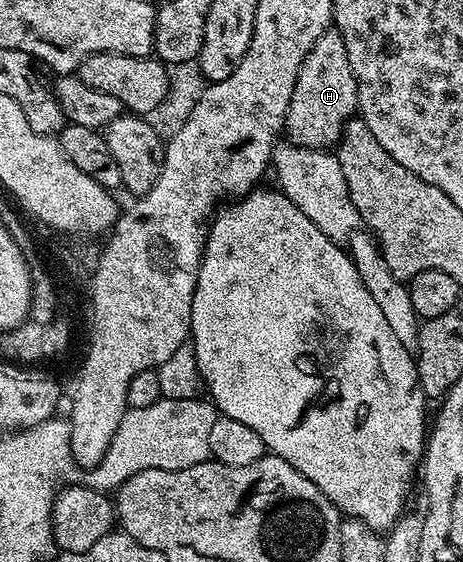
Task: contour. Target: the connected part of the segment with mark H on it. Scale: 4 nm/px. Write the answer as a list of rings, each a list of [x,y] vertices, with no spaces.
[[[334,27],[326,29],[321,35],[321,39],[317,39],[317,43],[301,63],[297,83],[293,87],[293,97],[289,99],[289,111],[285,126],[286,140],[293,145],[310,149],[330,150],[332,147],[338,146],[339,139],[343,135],[343,128],[347,126],[348,121],[356,116],[358,103],[357,83],[353,71],[349,67],[349,51],[345,51],[343,37]]]

